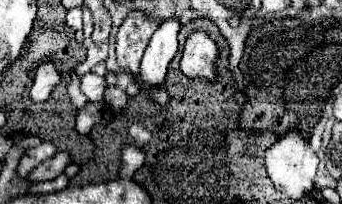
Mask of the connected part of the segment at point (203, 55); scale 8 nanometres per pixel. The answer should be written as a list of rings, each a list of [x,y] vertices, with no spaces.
[[[204,32],[194,34],[194,48],[184,48],[180,68],[190,78],[214,80],[214,60],[218,58],[218,48],[212,38]]]

